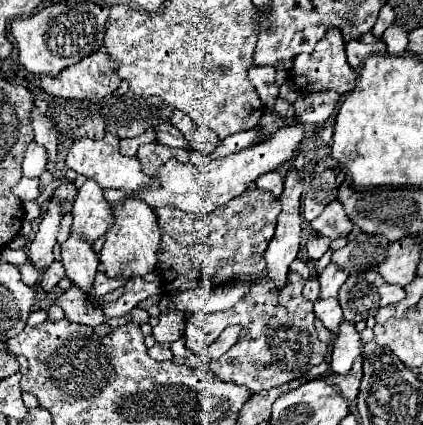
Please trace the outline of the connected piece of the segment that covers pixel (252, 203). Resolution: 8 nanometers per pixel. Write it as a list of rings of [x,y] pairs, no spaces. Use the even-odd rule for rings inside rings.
[[[253,189],[243,191],[237,199],[219,207],[213,213],[193,215],[183,213],[171,207],[155,209],[155,215],[163,229],[161,239],[161,253],[157,271],[163,279],[163,295],[161,295],[161,311],[175,311],[173,303],[169,301],[167,293],[195,289],[201,283],[209,285],[223,285],[237,275],[255,275],[259,277],[265,271],[263,253],[275,233],[275,223],[281,213],[281,203],[269,191]],[[203,269],[215,269],[213,275],[205,277]]]

